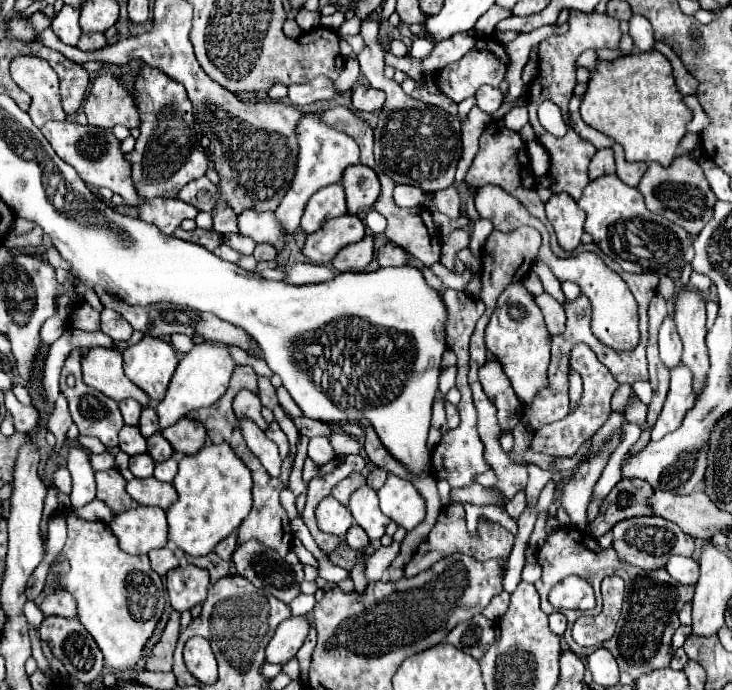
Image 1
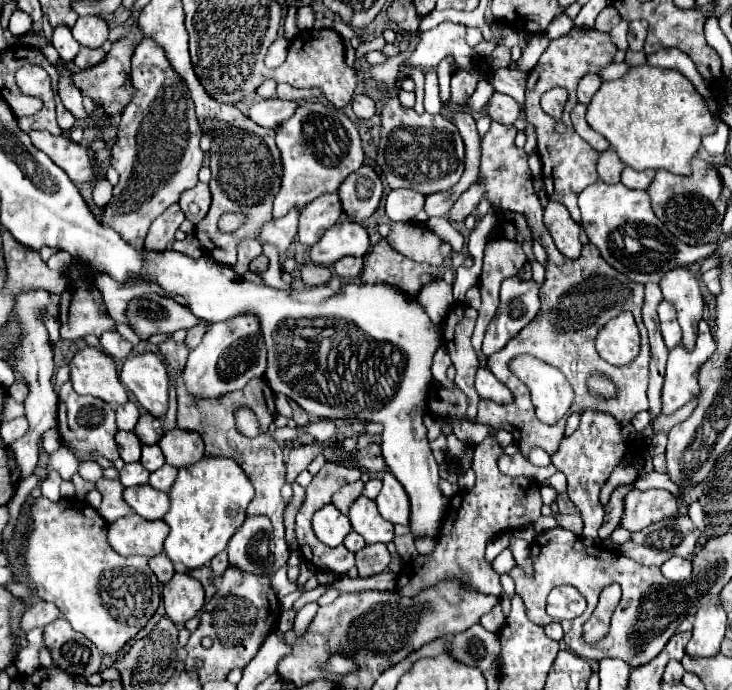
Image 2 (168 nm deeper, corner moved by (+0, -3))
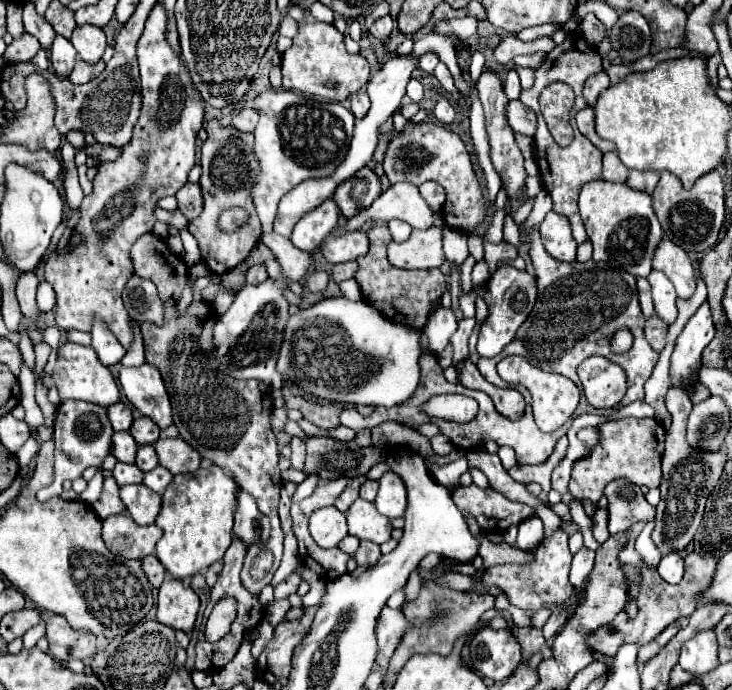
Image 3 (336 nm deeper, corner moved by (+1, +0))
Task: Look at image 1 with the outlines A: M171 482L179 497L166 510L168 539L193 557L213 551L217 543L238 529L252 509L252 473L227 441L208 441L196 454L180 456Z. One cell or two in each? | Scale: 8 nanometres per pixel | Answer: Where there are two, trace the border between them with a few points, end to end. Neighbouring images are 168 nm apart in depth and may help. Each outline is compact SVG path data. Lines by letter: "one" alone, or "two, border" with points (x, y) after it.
A: one

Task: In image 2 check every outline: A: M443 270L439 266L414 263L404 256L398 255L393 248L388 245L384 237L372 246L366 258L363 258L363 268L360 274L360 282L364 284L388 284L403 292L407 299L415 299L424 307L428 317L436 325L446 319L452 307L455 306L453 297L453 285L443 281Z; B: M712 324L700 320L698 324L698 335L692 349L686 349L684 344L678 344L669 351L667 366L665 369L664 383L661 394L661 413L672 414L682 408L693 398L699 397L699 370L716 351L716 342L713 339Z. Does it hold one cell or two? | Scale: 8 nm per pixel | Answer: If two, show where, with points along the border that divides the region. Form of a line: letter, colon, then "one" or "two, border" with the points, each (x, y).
A: two, border (441, 276), (426, 283), (419, 290), (415, 299)
B: one

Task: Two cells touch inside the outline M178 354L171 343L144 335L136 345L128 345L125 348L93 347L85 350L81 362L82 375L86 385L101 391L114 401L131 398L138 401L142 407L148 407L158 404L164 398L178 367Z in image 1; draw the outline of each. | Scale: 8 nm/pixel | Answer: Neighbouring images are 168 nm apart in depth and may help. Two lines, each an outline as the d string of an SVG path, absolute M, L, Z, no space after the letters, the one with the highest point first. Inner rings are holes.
M144 335L136 345L120 347L119 352L126 377L146 392L152 405L162 401L179 363L172 344Z
M93 347L83 352L82 375L86 385L120 402L135 399L142 407L151 406L151 399L124 374L123 357L118 348Z

